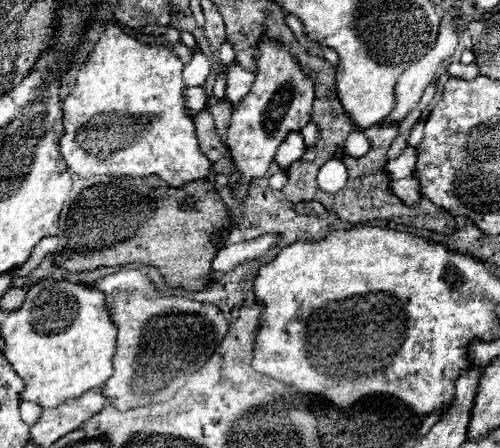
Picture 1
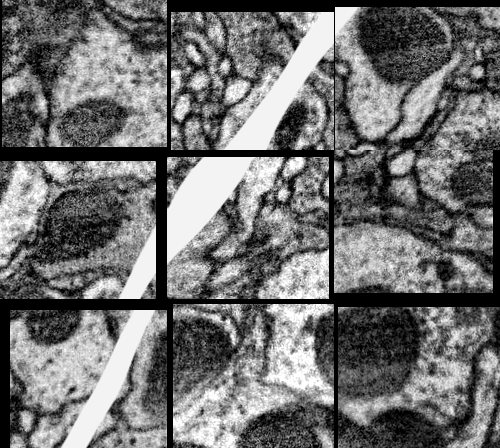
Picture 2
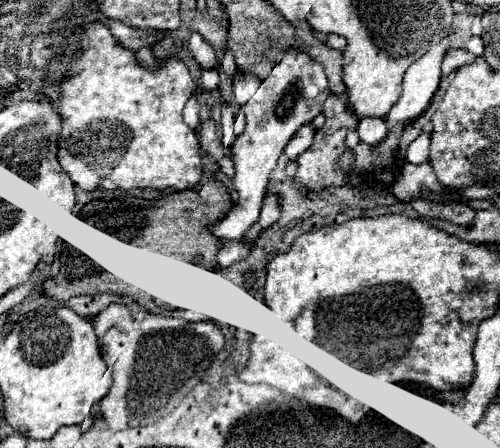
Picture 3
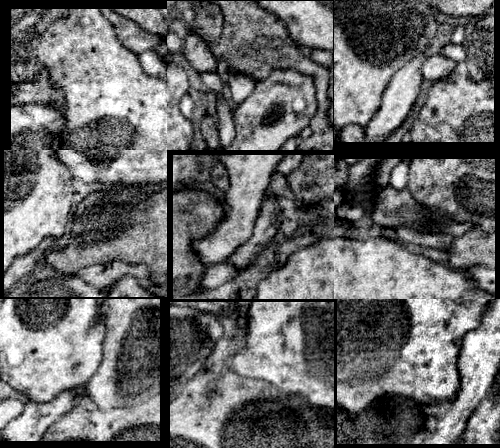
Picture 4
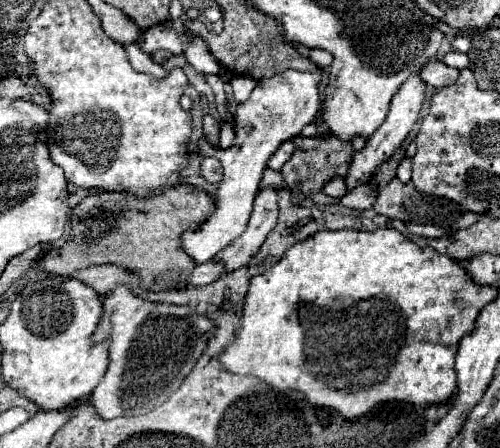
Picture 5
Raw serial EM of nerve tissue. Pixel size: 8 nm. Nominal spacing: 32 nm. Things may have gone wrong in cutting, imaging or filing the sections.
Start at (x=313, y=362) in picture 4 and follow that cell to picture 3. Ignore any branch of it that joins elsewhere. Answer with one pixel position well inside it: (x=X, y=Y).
(x=359, y=309)

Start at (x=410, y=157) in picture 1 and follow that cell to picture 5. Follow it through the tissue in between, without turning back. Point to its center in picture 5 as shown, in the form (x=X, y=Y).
(x=404, y=173)

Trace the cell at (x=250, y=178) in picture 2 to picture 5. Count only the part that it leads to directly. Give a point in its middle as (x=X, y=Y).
(x=280, y=108)

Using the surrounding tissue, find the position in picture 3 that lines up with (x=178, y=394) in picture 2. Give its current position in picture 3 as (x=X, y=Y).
(x=163, y=398)

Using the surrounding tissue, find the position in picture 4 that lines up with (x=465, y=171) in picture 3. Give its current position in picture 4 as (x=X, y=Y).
(x=445, y=197)

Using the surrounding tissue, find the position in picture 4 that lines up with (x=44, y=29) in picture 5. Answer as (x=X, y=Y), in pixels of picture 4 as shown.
(x=54, y=37)

